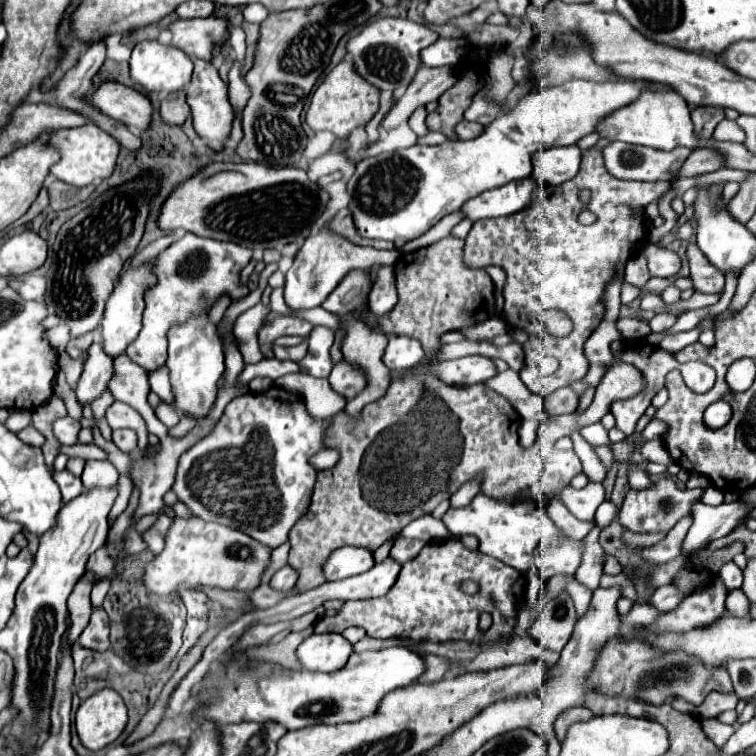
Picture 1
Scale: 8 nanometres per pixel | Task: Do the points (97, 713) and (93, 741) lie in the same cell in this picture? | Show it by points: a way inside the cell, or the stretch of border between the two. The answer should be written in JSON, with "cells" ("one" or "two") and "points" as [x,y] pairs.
{"cells":"one","points":[[92,734]]}

